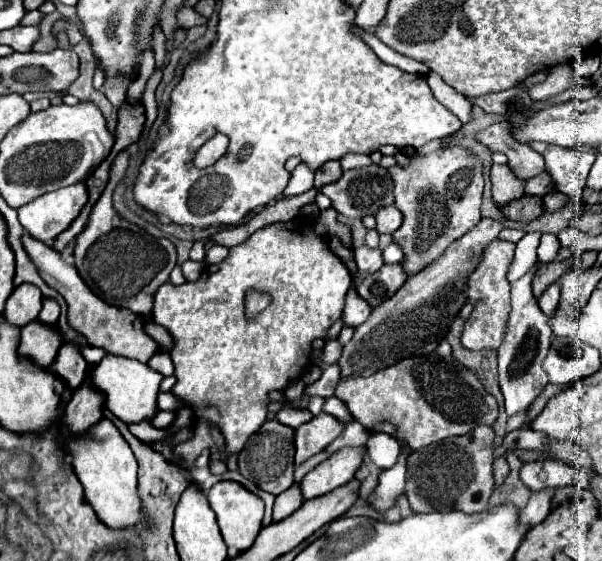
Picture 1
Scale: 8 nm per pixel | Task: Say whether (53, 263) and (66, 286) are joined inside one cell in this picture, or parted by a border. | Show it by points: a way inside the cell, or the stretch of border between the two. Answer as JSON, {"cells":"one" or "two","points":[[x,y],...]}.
{"cells":"one","points":[[59,275]]}

